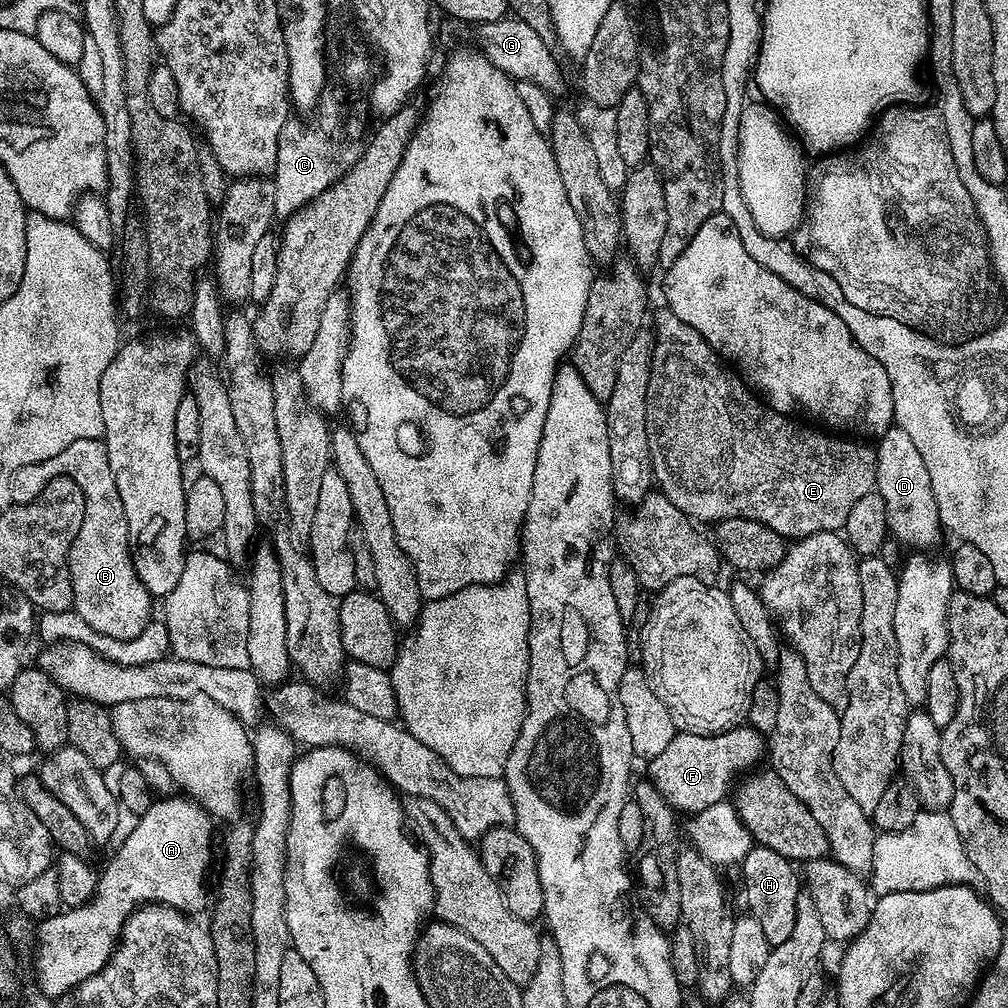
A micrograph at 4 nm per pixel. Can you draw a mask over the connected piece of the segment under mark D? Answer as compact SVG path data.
M895 426L879 437L876 450L876 487L882 502L886 502L886 518L890 536L902 546L912 550L932 550L942 537L942 525L938 518L938 502L934 502L934 490L930 486L930 474L922 454L906 435L906 430Z

